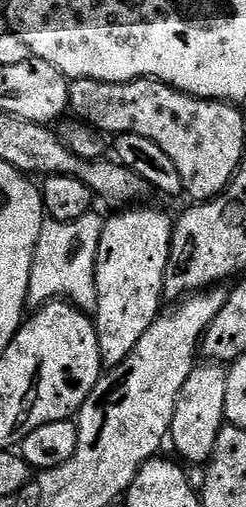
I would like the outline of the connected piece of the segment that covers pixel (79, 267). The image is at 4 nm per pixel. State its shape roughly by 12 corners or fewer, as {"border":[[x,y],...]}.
{"border":[[97,212],[43,224],[28,301],[96,311]]}

